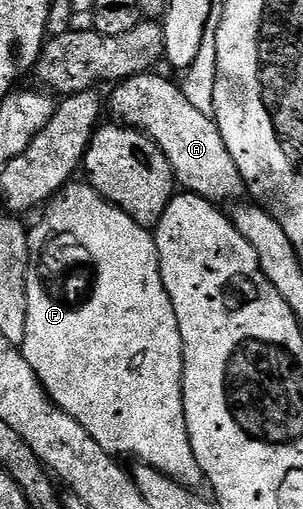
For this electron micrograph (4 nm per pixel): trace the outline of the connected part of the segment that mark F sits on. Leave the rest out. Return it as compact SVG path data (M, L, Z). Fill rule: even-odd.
M69 182L60 189L58 193L58 201L60 200L60 208L54 214L44 220L45 227L52 230L58 230L58 248L64 248L64 252L60 254L58 262L29 262L28 263L28 313L26 314L26 334L24 335L24 343L22 351L26 362L30 362L30 366L34 370L34 374L38 374L38 378L42 382L42 386L48 392L48 397L56 403L61 410L70 418L74 418L84 427L86 434L90 434L90 438L94 438L94 442L98 442L98 446L102 446L102 450L111 452L117 457L124 458L127 452L133 452L135 459L140 462L146 462L150 466L154 466L160 472L164 472L172 480L177 480L185 488L193 490L199 489L199 484L205 483L202 474L202 466L198 466L198 458L194 458L194 450L190 446L190 434L186 430L186 414L184 413L184 347L182 346L182 334L178 330L178 318L174 314L174 306L170 302L170 294L166 294L166 286L160 277L160 263L158 262L158 250L156 249L156 237L145 225L134 222L134 218L130 218L130 214L126 214L118 206L114 206L106 198L102 198L102 194L98 194L93 190L92 185L87 182Z

